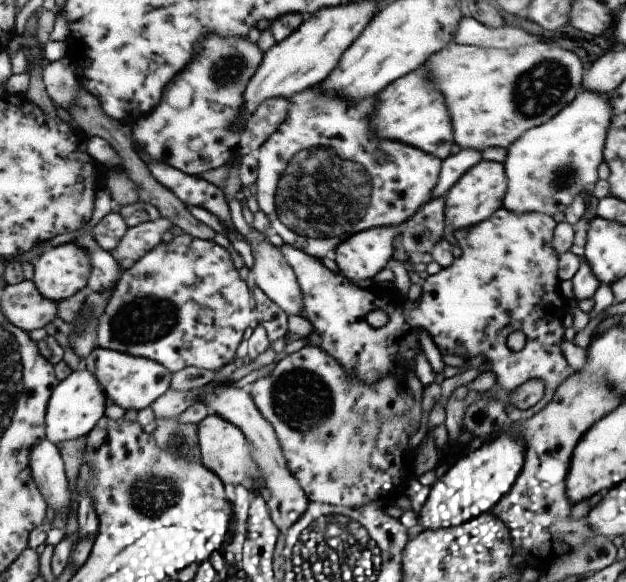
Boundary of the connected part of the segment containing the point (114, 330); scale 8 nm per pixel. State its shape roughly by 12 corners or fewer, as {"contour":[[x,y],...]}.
{"contour":[[189,234],[124,269],[98,347],[220,370],[254,319],[232,257]]}

